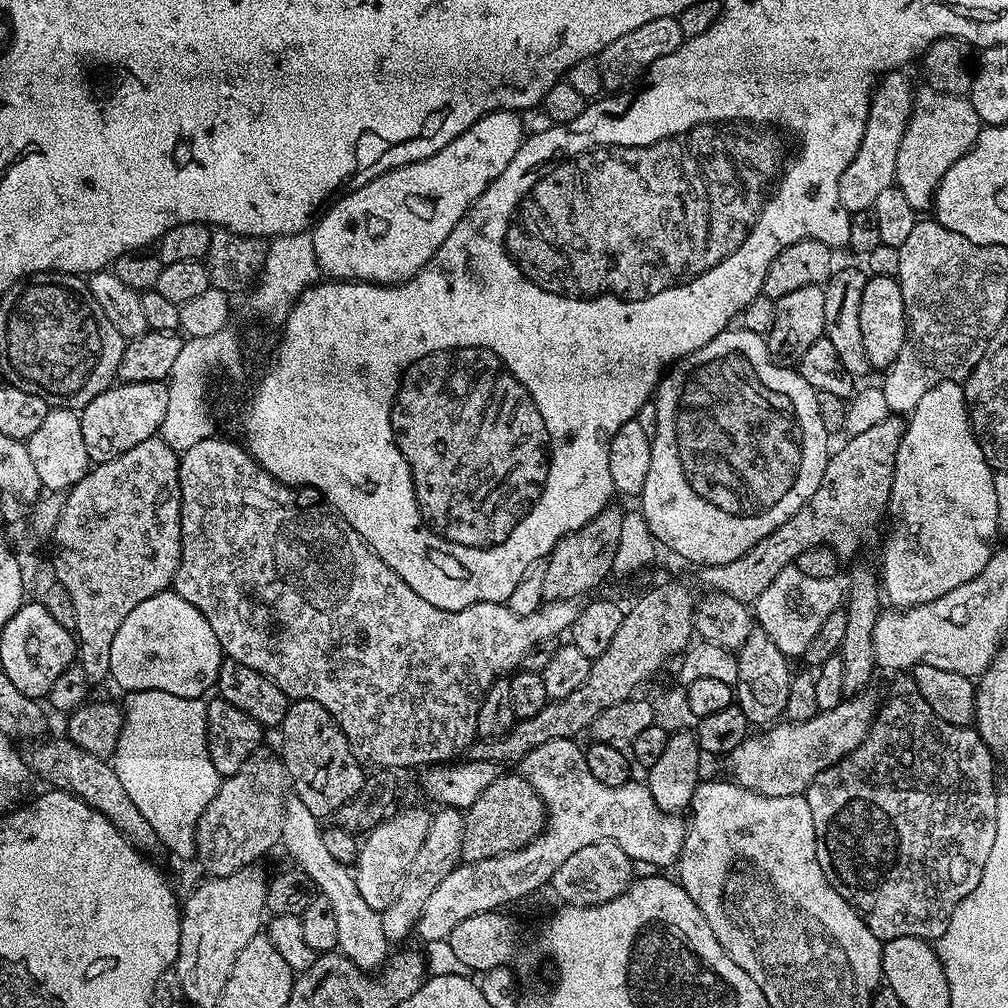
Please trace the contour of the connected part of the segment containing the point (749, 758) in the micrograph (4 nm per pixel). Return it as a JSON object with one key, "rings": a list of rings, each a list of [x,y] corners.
{"rings":[[[868,694],[850,696],[834,706],[834,710],[819,711],[806,722],[780,722],[769,736],[749,735],[727,757],[726,763],[732,767],[731,779],[741,788],[763,796],[807,793],[810,782],[814,782],[822,770],[835,767],[864,741],[864,733],[872,727],[877,711],[877,701],[872,701]]]}

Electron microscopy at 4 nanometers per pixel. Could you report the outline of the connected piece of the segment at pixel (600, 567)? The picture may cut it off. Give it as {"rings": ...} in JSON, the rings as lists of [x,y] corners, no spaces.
{"rings":[[[609,506],[603,508],[582,530],[574,530],[566,538],[562,538],[554,546],[554,550],[546,557],[546,582],[542,585],[545,601],[574,600],[580,596],[587,597],[607,576],[613,575],[614,553],[617,551],[621,537],[622,520],[625,513],[623,507]]]}

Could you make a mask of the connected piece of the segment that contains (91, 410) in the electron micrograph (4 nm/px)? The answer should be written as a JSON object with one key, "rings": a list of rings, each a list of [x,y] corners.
{"rings":[[[117,382],[98,394],[98,398],[94,398],[94,402],[87,404],[79,413],[89,461],[101,464],[113,460],[126,454],[126,450],[134,450],[138,442],[153,439],[166,418],[167,401],[168,386],[164,382]]]}

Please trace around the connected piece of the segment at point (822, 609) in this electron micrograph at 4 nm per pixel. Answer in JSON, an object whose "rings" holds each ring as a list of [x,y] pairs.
{"rings":[[[794,566],[783,568],[770,586],[754,602],[754,620],[768,638],[778,646],[784,657],[803,657],[806,646],[822,627],[822,622],[842,604],[842,584],[839,579],[812,578]]]}

